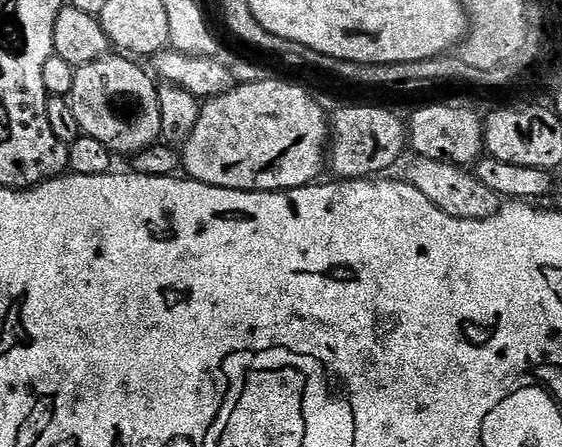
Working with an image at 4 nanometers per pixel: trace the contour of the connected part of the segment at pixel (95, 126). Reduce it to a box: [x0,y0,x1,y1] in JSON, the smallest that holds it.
[68,54,162,158]

